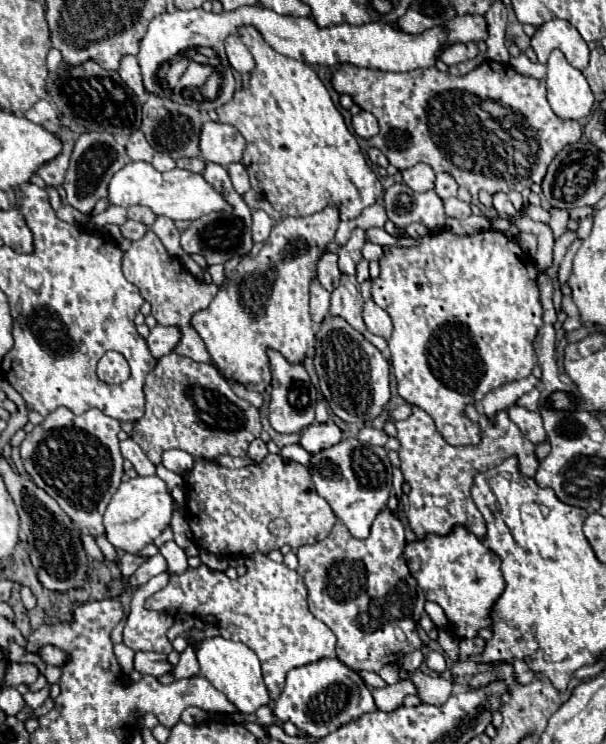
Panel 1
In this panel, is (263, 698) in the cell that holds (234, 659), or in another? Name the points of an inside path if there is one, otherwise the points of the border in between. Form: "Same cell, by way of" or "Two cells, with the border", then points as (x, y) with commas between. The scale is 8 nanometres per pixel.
Same cell, by way of (243, 683)

